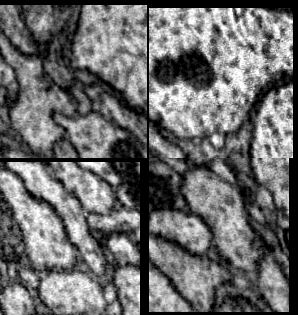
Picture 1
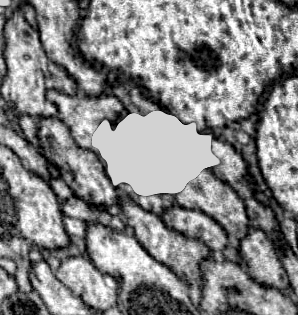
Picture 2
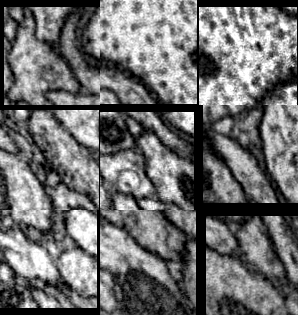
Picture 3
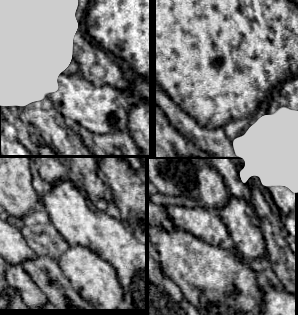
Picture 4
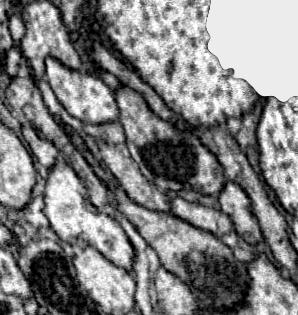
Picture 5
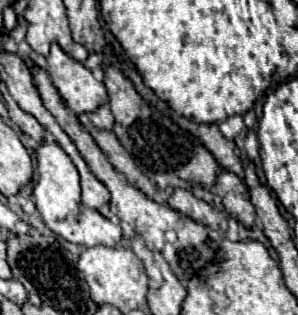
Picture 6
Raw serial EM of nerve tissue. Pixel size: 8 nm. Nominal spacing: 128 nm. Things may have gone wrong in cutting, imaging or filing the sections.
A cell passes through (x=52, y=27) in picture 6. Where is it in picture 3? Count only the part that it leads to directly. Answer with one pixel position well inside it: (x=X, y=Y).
(x=36, y=69)

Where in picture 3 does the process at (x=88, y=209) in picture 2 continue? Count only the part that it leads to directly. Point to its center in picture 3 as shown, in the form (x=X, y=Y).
(x=63, y=197)

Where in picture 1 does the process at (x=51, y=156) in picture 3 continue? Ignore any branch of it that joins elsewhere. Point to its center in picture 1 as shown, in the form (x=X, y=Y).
(x=96, y=195)

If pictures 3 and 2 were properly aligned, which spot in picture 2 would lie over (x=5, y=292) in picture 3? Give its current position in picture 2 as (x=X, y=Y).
(x=8, y=300)

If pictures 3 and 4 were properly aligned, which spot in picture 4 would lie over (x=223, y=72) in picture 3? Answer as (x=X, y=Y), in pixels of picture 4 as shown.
(x=232, y=65)

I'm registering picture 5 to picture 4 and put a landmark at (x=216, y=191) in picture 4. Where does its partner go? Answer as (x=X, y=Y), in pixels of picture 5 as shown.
(x=219, y=190)

